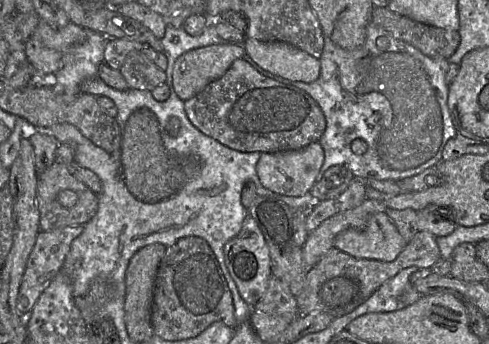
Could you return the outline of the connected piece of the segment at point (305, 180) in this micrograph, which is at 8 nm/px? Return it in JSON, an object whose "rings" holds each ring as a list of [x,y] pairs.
{"rings":[[[319,142],[295,151],[261,153],[256,173],[263,187],[279,195],[300,197],[310,192],[324,162],[324,150]]]}

